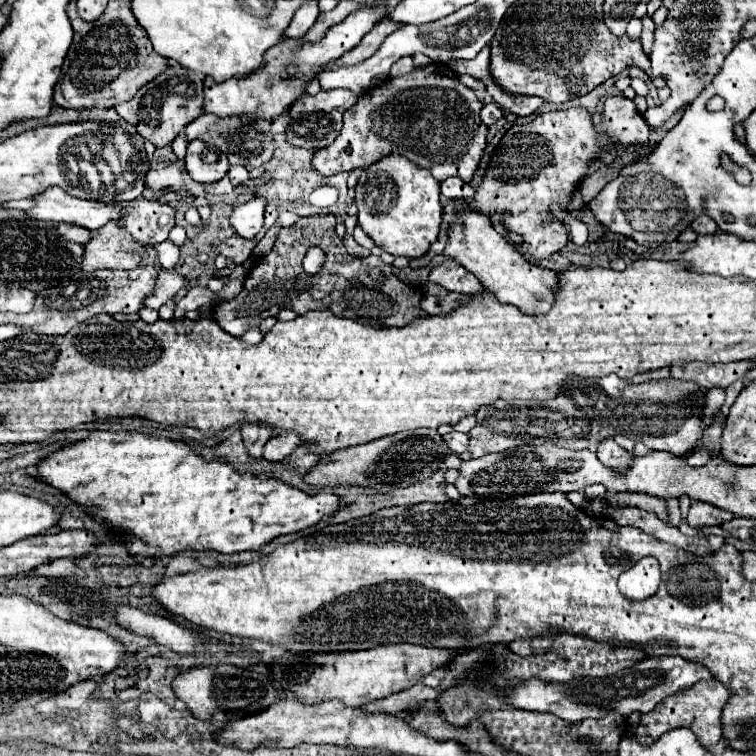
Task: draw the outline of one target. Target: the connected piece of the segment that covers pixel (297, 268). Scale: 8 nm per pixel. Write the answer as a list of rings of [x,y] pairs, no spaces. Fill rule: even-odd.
[[[318,215],[318,217],[302,217],[290,227],[282,227],[278,241],[272,253],[260,257],[250,273],[246,275],[244,291],[230,299],[220,301],[212,307],[214,321],[230,335],[242,337],[250,327],[258,327],[262,319],[278,315],[282,309],[292,309],[298,315],[304,315],[314,309],[328,309],[338,317],[348,317],[364,325],[386,325],[386,327],[404,327],[416,317],[428,317],[420,309],[422,293],[416,287],[402,283],[392,275],[392,265],[382,263],[378,257],[358,259],[352,255],[342,255],[342,241],[334,233],[334,217]],[[320,245],[326,253],[326,263],[318,271],[318,275],[308,275],[302,269],[304,253]],[[370,269],[382,269],[386,281],[376,281],[370,277]]]

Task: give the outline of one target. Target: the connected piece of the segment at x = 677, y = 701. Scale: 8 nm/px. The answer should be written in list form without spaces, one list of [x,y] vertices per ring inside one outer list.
[[[716,679],[698,681],[698,685],[692,685],[690,689],[682,691],[682,693],[674,693],[674,697],[666,697],[666,701],[658,703],[654,711],[642,715],[634,737],[642,745],[652,745],[666,731],[678,729],[678,727],[688,727],[696,735],[700,745],[704,745],[704,747],[716,745],[722,739],[720,713],[722,713],[722,707],[726,705],[726,701],[728,701],[728,689],[720,681],[716,681]]]

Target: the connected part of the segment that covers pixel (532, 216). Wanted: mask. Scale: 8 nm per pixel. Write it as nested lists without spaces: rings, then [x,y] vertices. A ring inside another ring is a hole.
[[[584,107],[550,111],[538,115],[532,123],[512,125],[492,155],[486,177],[476,191],[476,199],[468,199],[468,205],[492,219],[500,219],[508,231],[520,233],[524,237],[522,247],[532,257],[548,259],[568,243],[568,231],[558,219],[552,223],[542,223],[542,219],[552,217],[548,213],[552,203],[560,203],[562,207],[568,205],[594,153],[602,151],[596,139],[598,129]]]

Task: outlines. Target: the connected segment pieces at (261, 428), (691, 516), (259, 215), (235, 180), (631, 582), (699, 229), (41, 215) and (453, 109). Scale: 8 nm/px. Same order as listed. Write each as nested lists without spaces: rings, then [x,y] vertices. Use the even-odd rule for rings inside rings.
[[[242,425],[240,433],[242,433],[242,439],[244,439],[246,453],[254,459],[262,457],[262,449],[264,449],[266,441],[272,437],[270,427],[266,427],[266,425]]]
[[[692,501],[690,511],[688,511],[688,525],[690,527],[706,527],[706,525],[722,525],[724,521],[732,521],[734,515],[718,509],[714,505],[706,505],[706,503],[696,503]]]
[[[254,197],[252,201],[234,207],[230,223],[240,237],[246,237],[246,239],[256,237],[256,233],[264,225],[264,207],[266,207],[264,197]]]
[[[230,167],[228,179],[230,179],[230,183],[236,187],[236,185],[244,185],[244,183],[250,179],[250,175],[248,175],[248,171],[246,171],[244,167]]]
[[[654,557],[640,559],[634,567],[622,573],[618,587],[628,599],[646,599],[656,593],[660,585],[660,565]]]
[[[700,215],[700,217],[696,217],[696,221],[690,225],[696,233],[700,233],[700,235],[714,235],[716,231],[718,231],[718,225],[710,219],[710,217],[706,217],[706,215]]]
[[[48,189],[46,193],[34,197],[36,207],[26,211],[40,221],[52,223],[76,223],[90,231],[104,227],[108,221],[118,223],[122,219],[122,205],[106,205],[102,201],[84,201],[66,195],[62,189]]]
[[[432,63],[414,71],[388,77],[378,87],[370,87],[354,107],[344,113],[344,127],[330,147],[318,149],[312,157],[312,169],[320,175],[366,169],[386,155],[398,153],[428,169],[436,181],[460,177],[470,183],[482,153],[486,149],[488,127],[480,121],[482,103],[472,89],[458,81],[448,65]],[[352,145],[352,153],[346,147]]]

